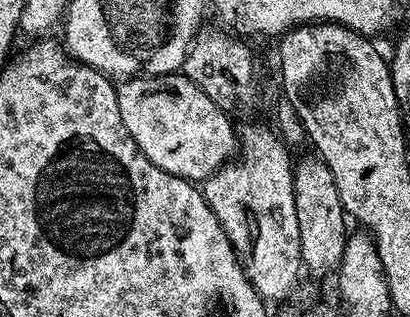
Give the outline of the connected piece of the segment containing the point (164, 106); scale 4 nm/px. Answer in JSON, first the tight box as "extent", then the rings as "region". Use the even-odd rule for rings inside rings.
{"extent":[116,73,238,184],"region":[[[183,73],[125,78],[116,86],[116,95],[126,132],[158,168],[200,184],[233,161],[238,150],[233,119]]]}

